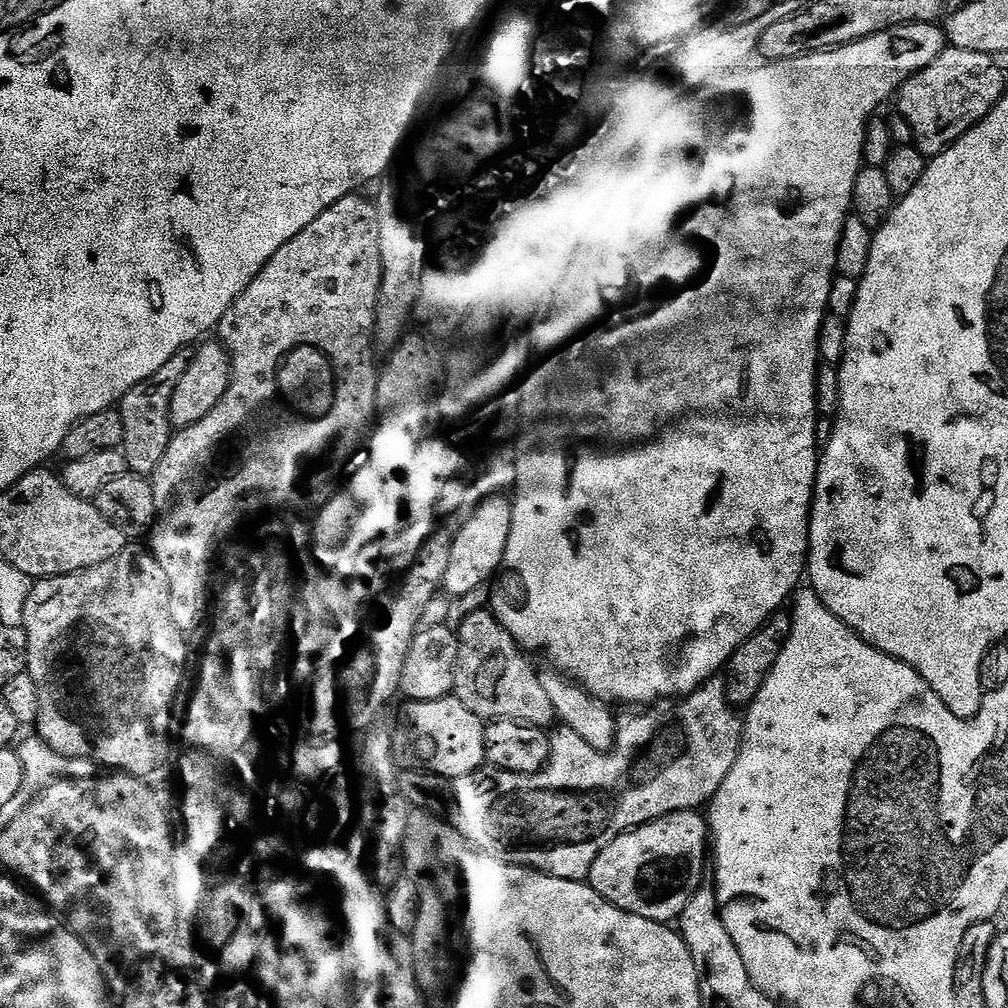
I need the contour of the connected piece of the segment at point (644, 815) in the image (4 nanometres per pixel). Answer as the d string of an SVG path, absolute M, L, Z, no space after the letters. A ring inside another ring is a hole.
M709 682L703 688L697 688L690 696L683 697L679 702L673 703L671 706L648 706L637 716L632 716L629 720L621 719L618 724L618 747L609 752L600 752L594 746L590 746L581 735L576 734L574 730L565 726L560 726L557 732L551 733L552 747L550 755L552 755L552 769L531 772L530 774L522 774L521 772L506 772L503 770L481 770L479 772L471 772L469 776L461 776L455 781L454 792L458 797L458 808L468 815L468 821L462 825L463 831L466 833L469 841L481 852L497 856L505 860L507 864L518 864L524 867L531 867L537 871L544 871L548 875L560 877L563 880L584 882L591 875L593 864L598 858L598 854L602 854L602 850L606 850L606 846L610 846L610 842L614 842L614 838L618 838L624 832L631 832L633 828L640 828L644 824L650 824L654 820L659 820L662 816L669 816L675 812L690 812L693 810L703 809L703 804L707 800L715 801L720 794L722 782L726 782L726 774L730 774L730 770L736 765L736 759L740 757L740 747L744 745L744 723L741 713L740 716L737 709L728 701L728 693L723 683Z

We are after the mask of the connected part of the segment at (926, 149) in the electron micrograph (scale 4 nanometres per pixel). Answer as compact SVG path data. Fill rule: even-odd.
M948 46L938 59L930 62L930 66L915 72L901 84L898 112L910 122L910 130L914 130L914 146L925 158L941 156L975 124L983 122L1004 97L1004 72L995 62L986 53Z

